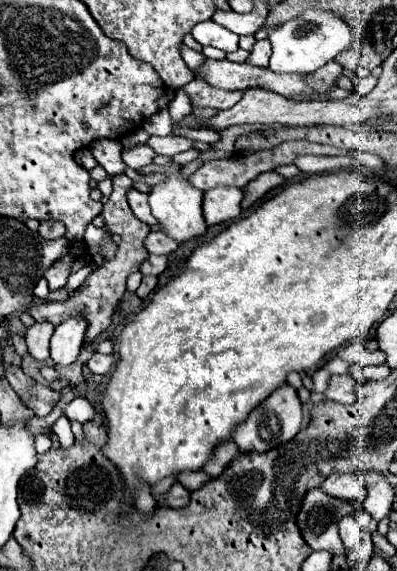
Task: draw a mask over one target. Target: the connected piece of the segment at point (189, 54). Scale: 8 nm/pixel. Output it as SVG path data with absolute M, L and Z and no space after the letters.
M186 44L180 46L180 54L186 60L188 68L192 68L192 72L196 72L196 68L200 68L200 64L204 64L204 60L206 60L206 56L202 52L196 52L196 50L188 48Z

